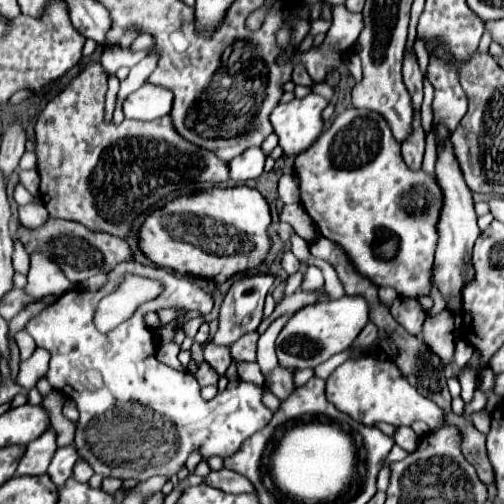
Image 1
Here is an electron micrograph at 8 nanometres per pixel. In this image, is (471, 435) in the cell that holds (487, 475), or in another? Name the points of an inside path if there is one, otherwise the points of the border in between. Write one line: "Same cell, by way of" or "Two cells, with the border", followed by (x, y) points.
Same cell, by way of (481, 455)

